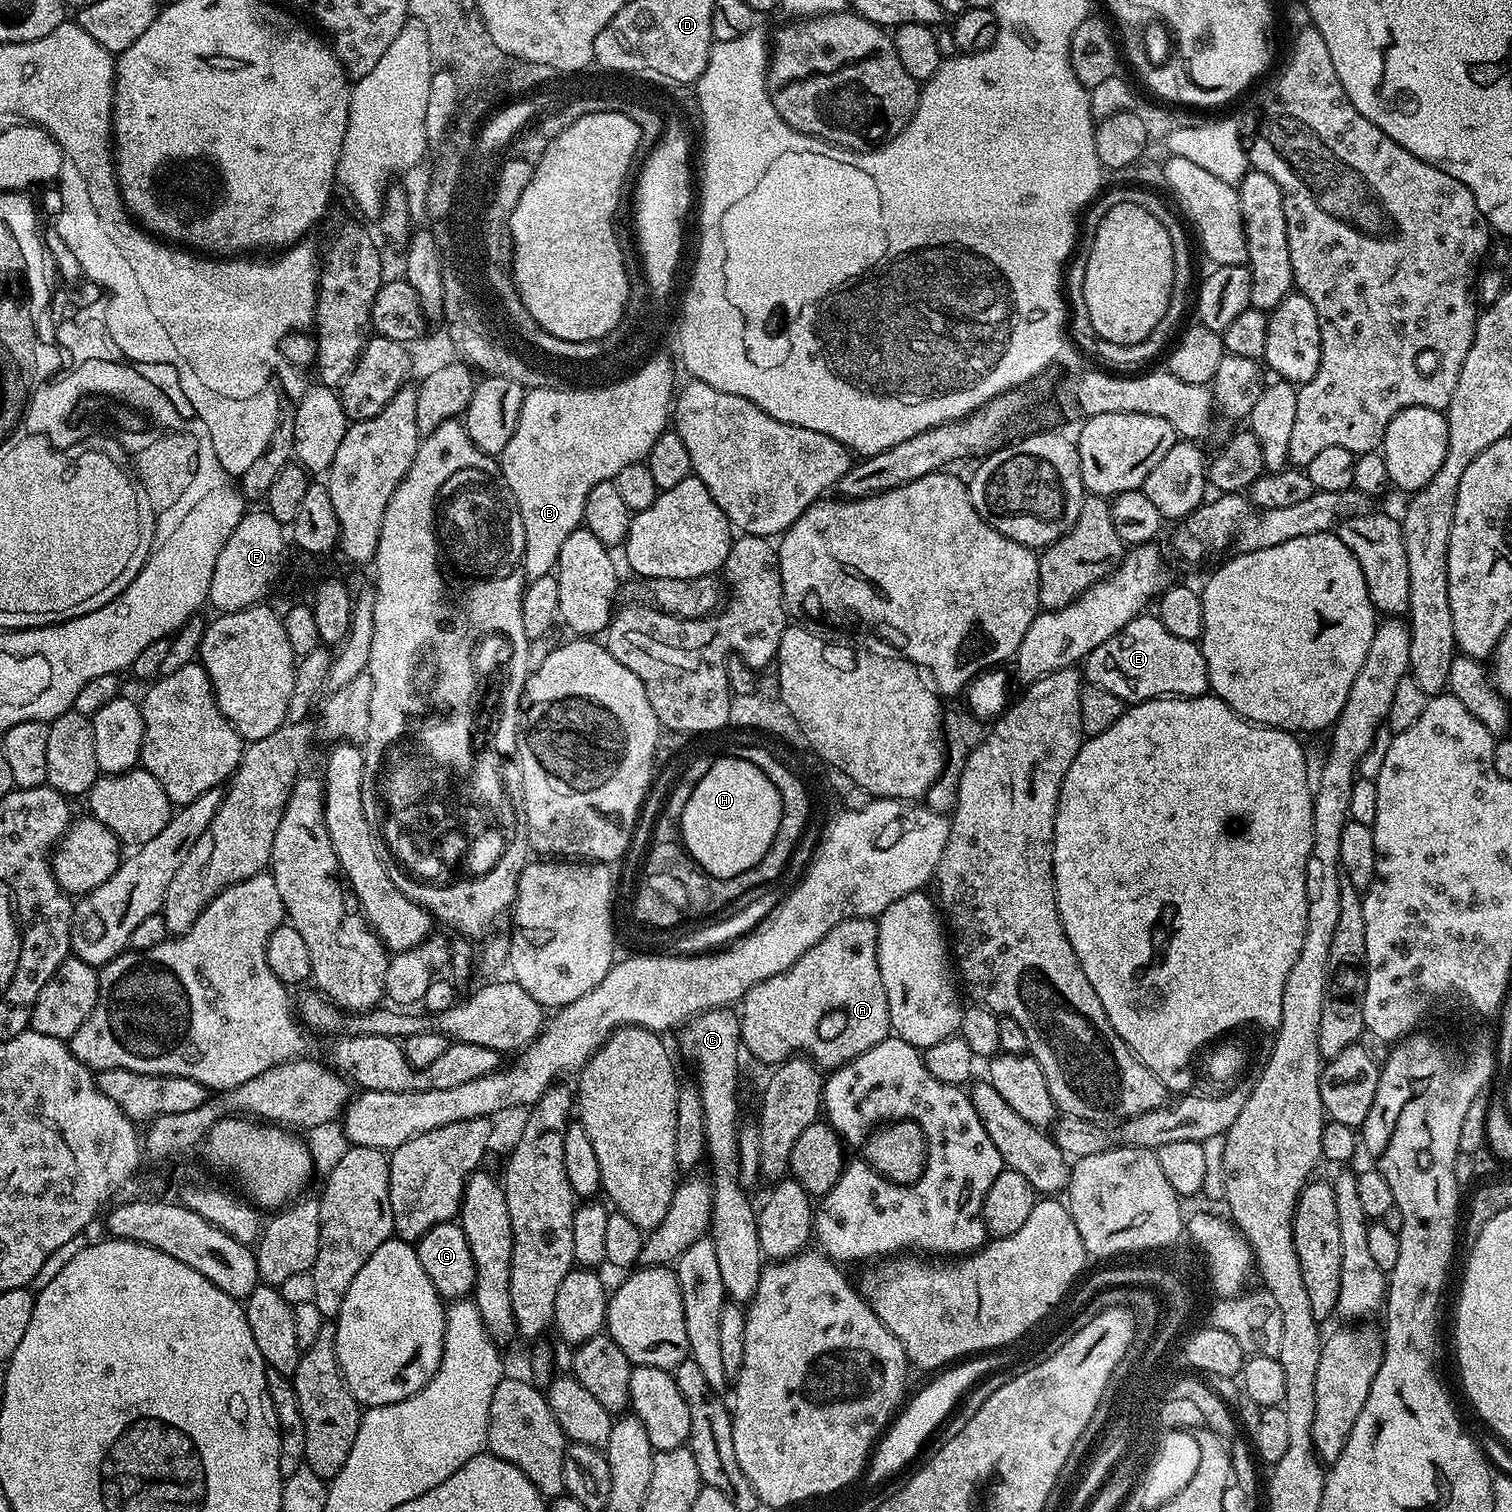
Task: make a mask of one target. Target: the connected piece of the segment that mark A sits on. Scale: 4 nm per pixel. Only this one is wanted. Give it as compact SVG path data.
M859 916L858 918L850 918L846 922L838 922L838 926L834 926L834 930L830 930L826 934L826 938L822 938L822 942L810 946L810 950L806 950L806 954L802 954L802 958L798 958L798 962L794 962L794 966L790 966L790 970L786 970L782 974L774 974L774 978L766 978L766 982L758 982L758 986L750 989L738 1005L738 1015L743 1051L747 1055L749 1052L754 1059L761 1060L762 1063L768 1064L767 1066L778 1065L788 1059L789 1056L803 1053L821 1069L831 1070L840 1067L841 1064L850 1062L854 1058L858 1058L858 1054L866 1054L866 1050L870 1050L870 1046L878 1046L878 1042L882 1042L892 1032L892 1023L890 1022L888 991L886 986L882 986L882 974L878 970L876 920L867 916Z

